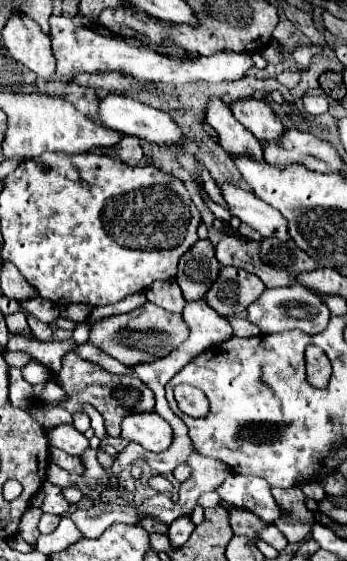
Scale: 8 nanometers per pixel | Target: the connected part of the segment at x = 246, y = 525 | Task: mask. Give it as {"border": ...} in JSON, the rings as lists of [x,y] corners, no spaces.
{"border":[[[228,510],[228,520],[230,520],[230,526],[232,526],[232,532],[234,534],[244,534],[248,536],[250,540],[254,540],[260,530],[266,526],[258,516],[254,516],[252,512],[246,512],[246,510]]]}

